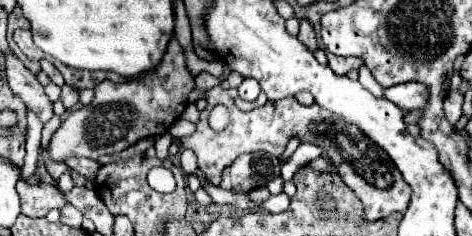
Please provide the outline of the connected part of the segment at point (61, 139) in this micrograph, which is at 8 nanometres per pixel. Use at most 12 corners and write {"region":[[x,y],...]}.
{"region":[[176,38],[140,80],[100,82],[46,152],[98,160],[160,136],[194,76]]}

